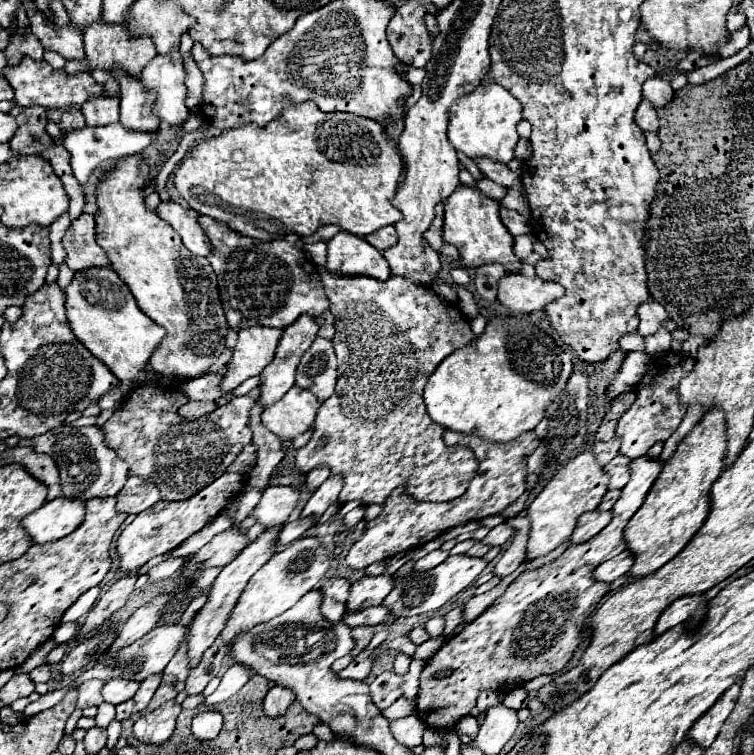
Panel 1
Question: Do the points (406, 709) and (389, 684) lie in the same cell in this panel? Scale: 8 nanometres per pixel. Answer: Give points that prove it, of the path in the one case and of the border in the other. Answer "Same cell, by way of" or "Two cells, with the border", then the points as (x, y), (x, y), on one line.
Two cells, with the border (381, 711), (390, 707), (400, 697), (407, 697), (410, 700), (415, 700)

